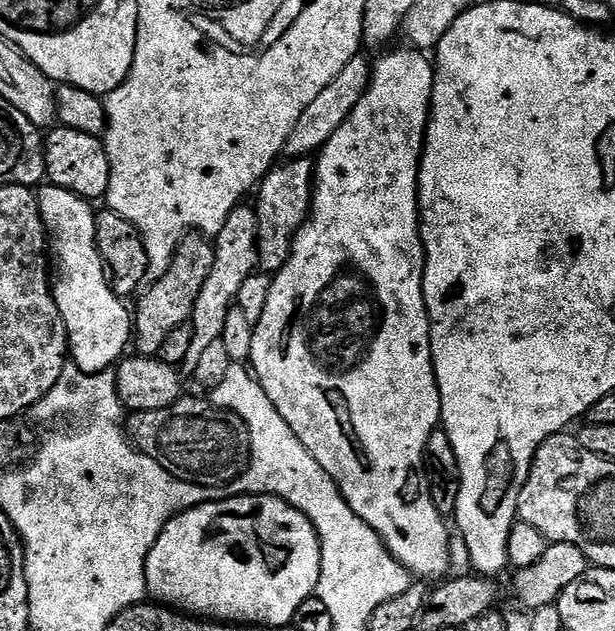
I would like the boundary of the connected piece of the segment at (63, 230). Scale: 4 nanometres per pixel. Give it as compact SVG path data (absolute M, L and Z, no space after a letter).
M44 184L35 191L36 203L40 206L40 215L47 230L47 245L54 260L54 278L52 294L56 298L58 312L65 322L68 333L68 354L71 361L84 374L103 374L115 367L125 357L130 339L134 334L134 318L125 303L112 290L108 271L96 252L96 214L93 203L87 198L80 198L74 192L63 190L51 184Z

